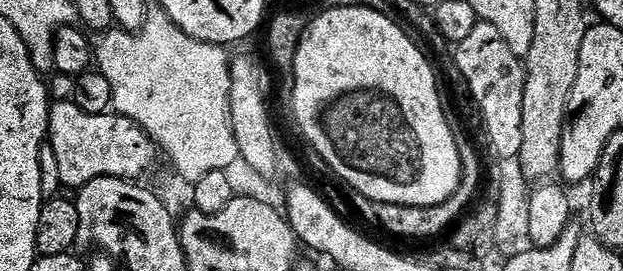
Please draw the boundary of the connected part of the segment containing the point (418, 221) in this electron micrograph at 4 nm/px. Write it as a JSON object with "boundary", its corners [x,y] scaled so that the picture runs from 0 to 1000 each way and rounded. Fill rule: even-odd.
{"boundary":[[[740,476],[730,483],[734,520],[734,565],[740,579],[740,624],[743,649],[737,672],[735,697],[708,756],[700,764],[652,764],[650,756],[624,756],[623,749],[599,749],[583,720],[565,716],[563,764],[589,823],[597,823],[602,838],[610,838],[621,867],[636,867],[640,882],[698,882],[722,823],[735,827],[738,812],[751,790],[756,745],[764,745],[770,716],[769,690],[769,572],[762,561],[759,531],[750,517],[750,498]],[[762,716],[764,734],[762,734]]]}

